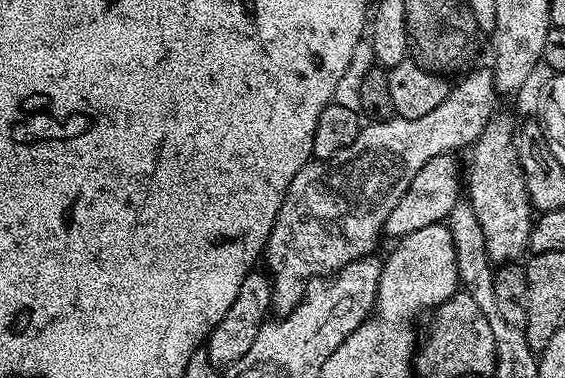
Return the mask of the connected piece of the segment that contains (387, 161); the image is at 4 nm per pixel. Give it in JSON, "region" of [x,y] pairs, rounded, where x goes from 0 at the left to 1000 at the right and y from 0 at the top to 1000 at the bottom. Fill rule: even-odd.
{"region":[[[830,188],[819,204],[823,212],[795,241],[789,270],[761,291],[761,302],[747,302],[747,312],[724,317],[701,307],[690,317],[653,325],[639,336],[634,365],[627,365],[627,376],[591,418],[554,421],[540,444],[527,450],[515,492],[503,511],[503,532],[488,569],[471,659],[471,720],[481,746],[478,815],[483,828],[508,831],[520,823],[535,791],[533,765],[547,746],[586,733],[619,693],[660,675],[667,664],[665,643],[680,614],[680,590],[704,545],[712,513],[726,503],[733,460],[740,460],[740,450],[747,450],[747,439],[754,439],[761,418],[805,405],[805,392],[821,392],[827,381],[828,389],[841,384],[869,323],[874,304],[871,283],[881,262],[869,188],[842,188]]]}

